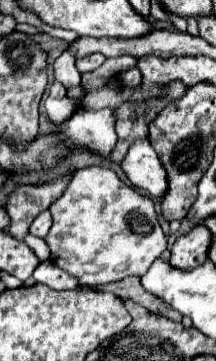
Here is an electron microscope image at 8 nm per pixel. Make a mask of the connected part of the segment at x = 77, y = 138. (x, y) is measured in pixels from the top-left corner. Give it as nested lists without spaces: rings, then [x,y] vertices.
[[[81,109],[65,125],[61,125],[59,131],[63,137],[67,137],[69,141],[67,145],[87,147],[107,157],[117,141],[113,125],[115,125],[113,109],[101,109],[101,111]]]

